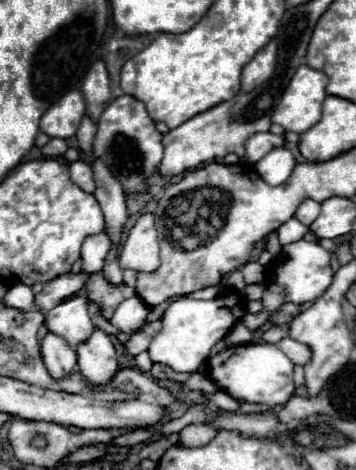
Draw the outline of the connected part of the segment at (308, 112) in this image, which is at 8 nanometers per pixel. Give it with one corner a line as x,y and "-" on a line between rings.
301,65
289,81
279,107
273,113
273,123
285,131
305,133
321,117
321,103
325,99
325,85
329,77
323,71

